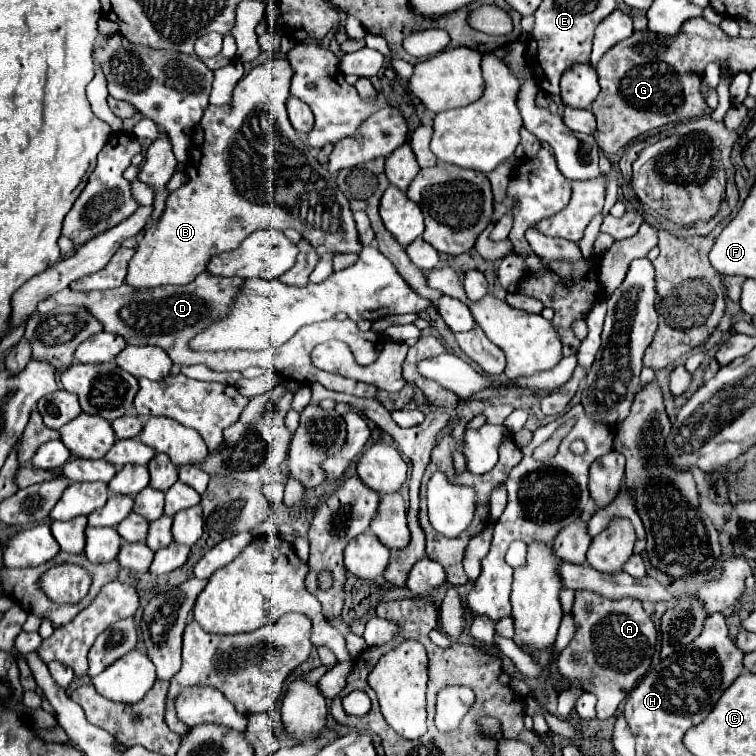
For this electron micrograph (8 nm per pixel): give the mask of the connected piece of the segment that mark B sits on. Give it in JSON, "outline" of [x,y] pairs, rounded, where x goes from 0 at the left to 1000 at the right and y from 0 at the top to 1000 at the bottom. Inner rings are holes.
{"outline":[[[364,74],[339,87],[315,108],[307,122],[304,138],[278,138],[270,146],[262,172],[257,172],[254,177],[251,214],[246,217],[249,241],[222,259],[220,278],[209,296],[201,296],[185,312],[185,325],[172,344],[164,376],[175,378],[177,384],[206,381],[217,376],[249,376],[272,357],[278,339],[310,331],[325,312],[344,302],[389,302],[415,325],[421,339],[463,333],[474,336],[479,331],[460,262],[452,257],[434,222],[407,201],[402,180],[389,172],[381,159],[378,130],[384,127],[386,98],[389,95],[384,83]],[[310,286],[320,286],[320,296],[304,299],[304,291]]]}

